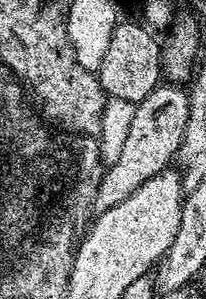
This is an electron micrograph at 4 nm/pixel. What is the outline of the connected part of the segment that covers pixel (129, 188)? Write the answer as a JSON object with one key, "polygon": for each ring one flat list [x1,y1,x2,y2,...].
{"polygon":[[162,82,136,106,131,131,127,133,123,145,123,154,119,154,119,162,106,167,97,194,98,209,111,208,123,202,123,198,135,194,135,190,139,190,143,182,155,178,155,174,166,171,176,161,177,151,181,149,189,117,189,94,184,87,173,82]]}

